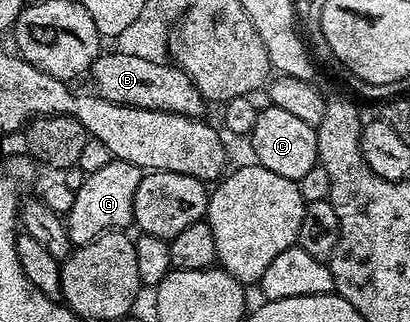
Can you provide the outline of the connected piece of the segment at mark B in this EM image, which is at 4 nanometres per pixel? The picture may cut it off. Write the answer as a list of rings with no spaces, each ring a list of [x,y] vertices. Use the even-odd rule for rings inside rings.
[[[101,54],[91,65],[88,77],[94,80],[93,92],[97,96],[117,105],[197,118],[201,118],[208,108],[205,97],[200,95],[187,73],[166,61],[152,62],[133,55]]]

